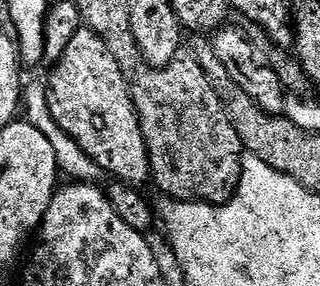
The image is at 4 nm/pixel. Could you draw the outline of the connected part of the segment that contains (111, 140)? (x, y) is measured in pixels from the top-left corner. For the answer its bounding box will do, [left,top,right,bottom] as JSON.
[47,26,150,186]

